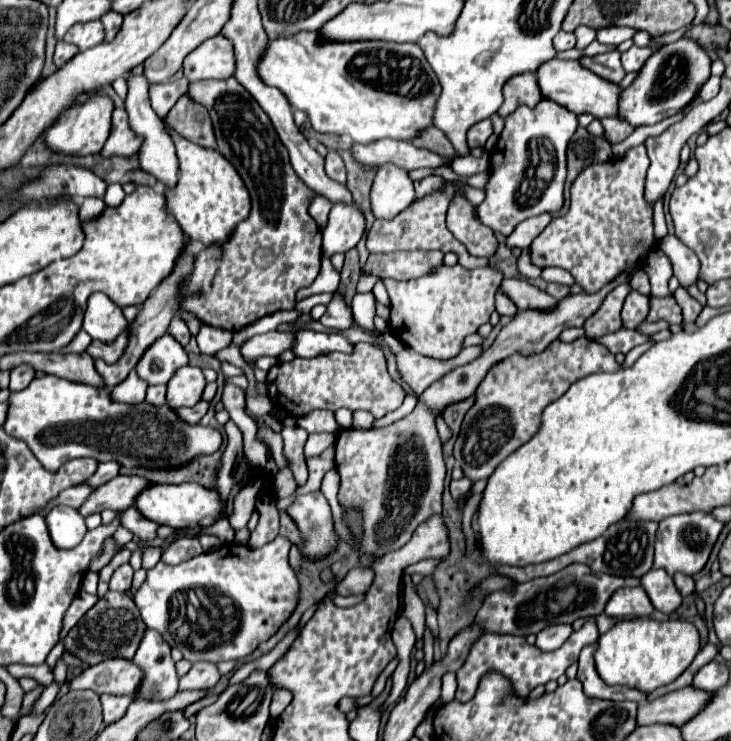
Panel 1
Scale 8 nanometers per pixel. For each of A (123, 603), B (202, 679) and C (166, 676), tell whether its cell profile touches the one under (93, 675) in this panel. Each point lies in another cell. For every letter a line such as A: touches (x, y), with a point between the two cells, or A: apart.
A: touches (108, 659)
B: apart
C: touches (139, 677)

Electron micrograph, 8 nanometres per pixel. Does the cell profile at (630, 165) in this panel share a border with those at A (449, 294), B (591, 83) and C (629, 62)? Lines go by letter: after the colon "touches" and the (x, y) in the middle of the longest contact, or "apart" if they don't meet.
A: apart
B: apart
C: apart

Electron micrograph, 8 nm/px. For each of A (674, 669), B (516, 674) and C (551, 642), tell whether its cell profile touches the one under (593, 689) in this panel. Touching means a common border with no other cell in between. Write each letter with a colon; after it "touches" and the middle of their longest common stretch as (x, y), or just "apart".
A: touches (609, 683)
B: touches (582, 649)
C: apart

